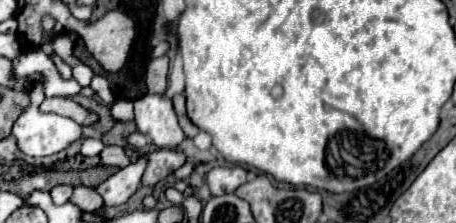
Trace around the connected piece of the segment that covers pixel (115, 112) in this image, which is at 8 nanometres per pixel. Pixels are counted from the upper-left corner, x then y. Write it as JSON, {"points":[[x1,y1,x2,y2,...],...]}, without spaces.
{"points":[[117,100,117,102,113,102,111,116,115,120,133,120,133,102,129,102,129,100]]}

